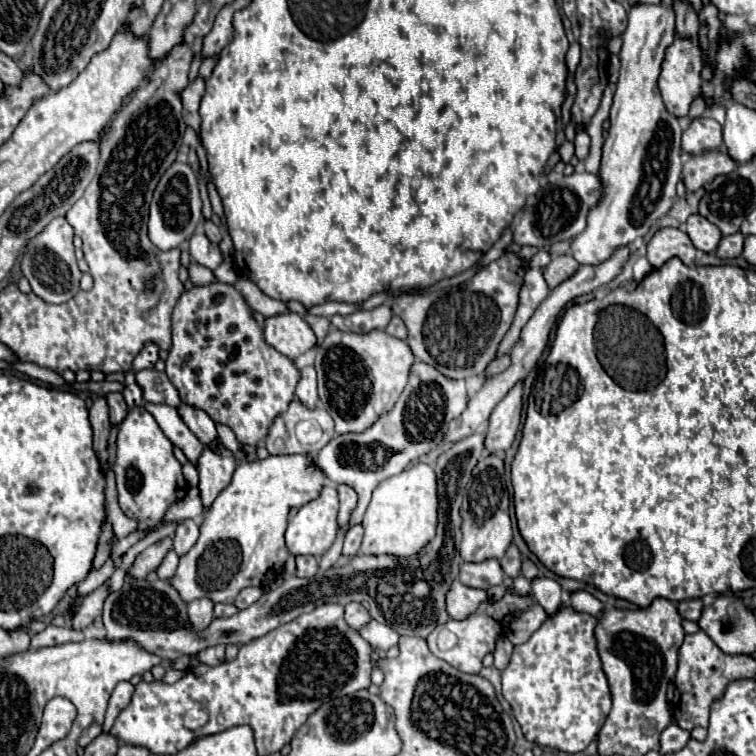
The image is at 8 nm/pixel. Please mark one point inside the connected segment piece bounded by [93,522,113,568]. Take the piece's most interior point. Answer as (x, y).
(102, 554)

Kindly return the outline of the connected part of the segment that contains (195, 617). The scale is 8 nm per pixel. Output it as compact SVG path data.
M201 598L201 600L189 602L189 620L191 620L193 628L203 630L203 628L207 628L211 624L213 606L215 606L215 602L209 600L209 598Z

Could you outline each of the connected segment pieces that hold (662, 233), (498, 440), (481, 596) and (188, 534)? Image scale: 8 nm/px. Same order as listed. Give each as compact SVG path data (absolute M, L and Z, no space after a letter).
M661 228L647 244L647 260L653 268L661 268L673 256L683 260L685 266L693 266L695 252L689 236L679 228Z
M521 382L495 406L485 434L485 448L489 452L509 450L521 422Z
M455 580L447 594L447 612L453 620L465 620L465 616L471 616L485 600L487 600L485 590L469 588L463 586L459 580Z
M193 520L179 522L179 526L173 534L173 548L179 558L185 556L185 552L189 552L189 548L193 548L193 544L197 542L197 536L199 536L199 526Z

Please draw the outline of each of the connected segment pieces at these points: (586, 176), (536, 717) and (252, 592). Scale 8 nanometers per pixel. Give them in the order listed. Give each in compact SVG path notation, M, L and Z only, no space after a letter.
M573 172L571 176L563 176L551 182L545 182L543 188L531 196L517 220L513 240L519 246L535 246L547 248L559 240L571 240L585 228L585 218L591 206L595 206L601 198L601 182L595 174L589 172Z
M567 606L567 608L561 608L557 614L549 616L525 644L515 646L513 656L501 674L503 696L511 704L513 716L519 722L529 742L539 746L551 746L561 752L577 754L595 740L599 728L603 726L611 710L611 696L609 696L607 678L601 668L601 660L597 654L597 640L593 636L593 628L597 628L595 616L577 612L575 608Z
M245 588L245 590L241 590L241 592L237 594L235 606L237 606L239 610L243 610L243 608L251 606L253 602L257 602L257 600L261 598L261 594L263 594L263 588Z

